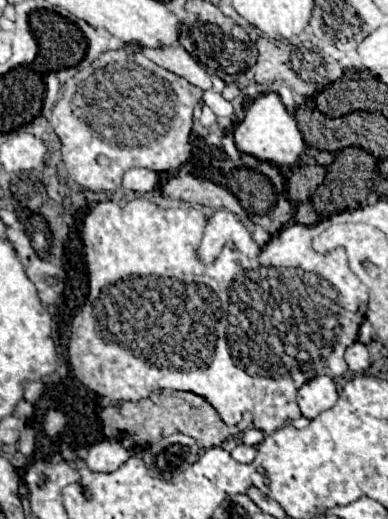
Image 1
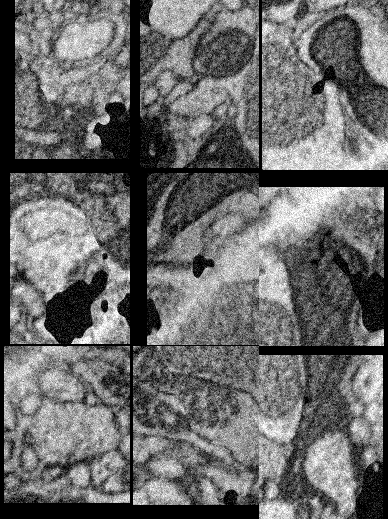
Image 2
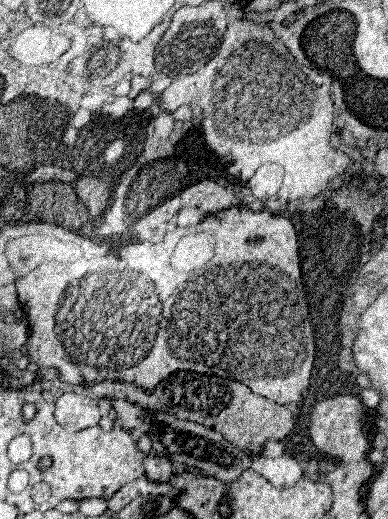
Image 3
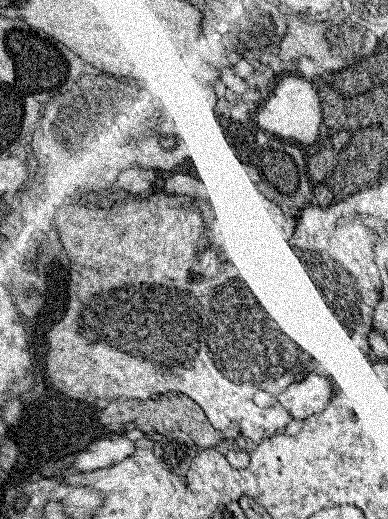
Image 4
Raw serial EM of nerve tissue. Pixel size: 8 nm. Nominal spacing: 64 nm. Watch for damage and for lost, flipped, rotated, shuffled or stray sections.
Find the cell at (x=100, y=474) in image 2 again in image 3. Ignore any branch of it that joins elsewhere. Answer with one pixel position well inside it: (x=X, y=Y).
(x=139, y=488)

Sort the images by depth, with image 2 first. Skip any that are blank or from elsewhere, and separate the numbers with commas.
2, 3, 1, 4

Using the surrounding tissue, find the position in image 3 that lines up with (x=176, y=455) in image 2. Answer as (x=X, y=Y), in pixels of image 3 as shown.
(x=195, y=479)

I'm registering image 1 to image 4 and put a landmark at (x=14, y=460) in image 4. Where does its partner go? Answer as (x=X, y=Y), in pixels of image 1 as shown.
(x=38, y=441)

